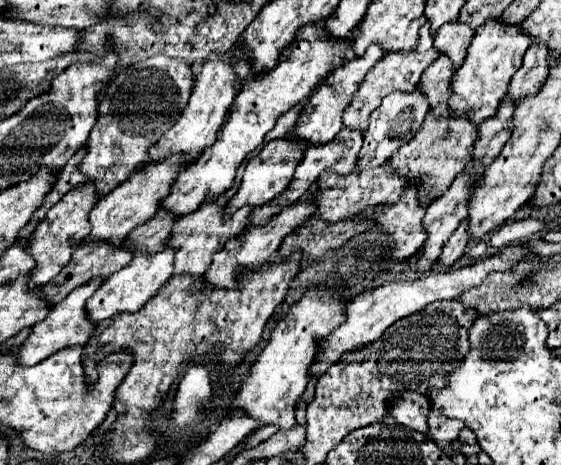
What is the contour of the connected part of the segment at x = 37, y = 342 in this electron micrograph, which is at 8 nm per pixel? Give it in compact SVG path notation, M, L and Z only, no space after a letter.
M82 285L80 289L74 289L64 301L60 301L60 305L54 305L50 309L48 317L44 321L36 323L32 327L32 333L28 335L28 339L18 347L16 361L20 361L20 365L36 365L60 349L66 349L72 345L84 345L94 333L94 325L88 323L88 317L84 313L84 305L98 287L100 285Z

